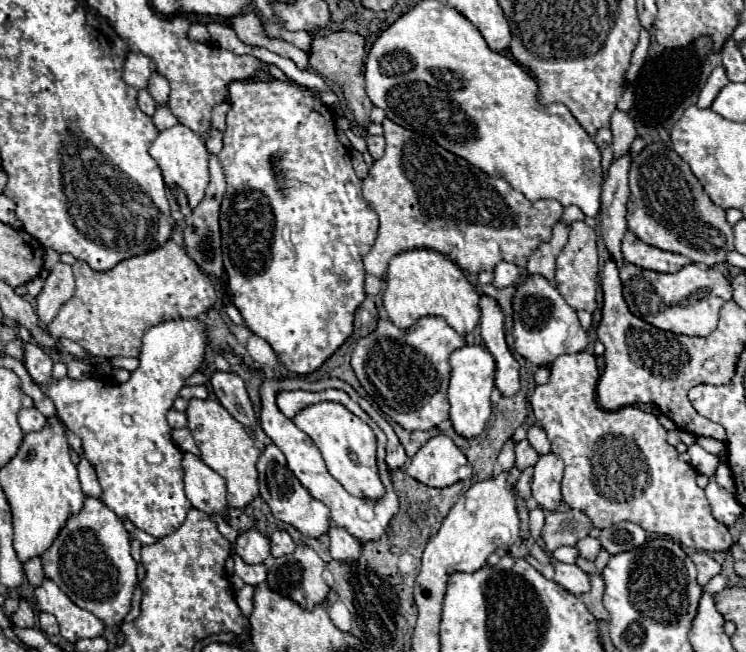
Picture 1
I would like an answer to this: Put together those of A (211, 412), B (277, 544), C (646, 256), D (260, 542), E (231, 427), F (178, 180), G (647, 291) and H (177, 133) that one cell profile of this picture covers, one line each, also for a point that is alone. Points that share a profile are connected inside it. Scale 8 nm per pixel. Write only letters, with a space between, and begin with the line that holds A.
A E
B
C
D
F H
G

